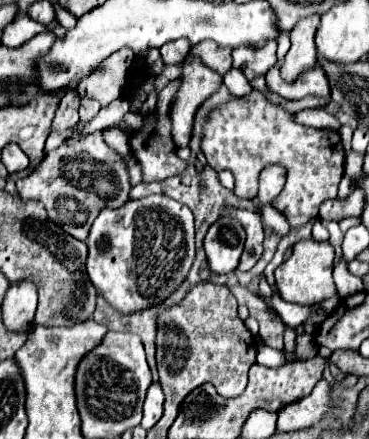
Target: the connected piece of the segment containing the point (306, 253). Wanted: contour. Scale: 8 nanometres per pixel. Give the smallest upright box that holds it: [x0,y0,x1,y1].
[276,239,336,305]

